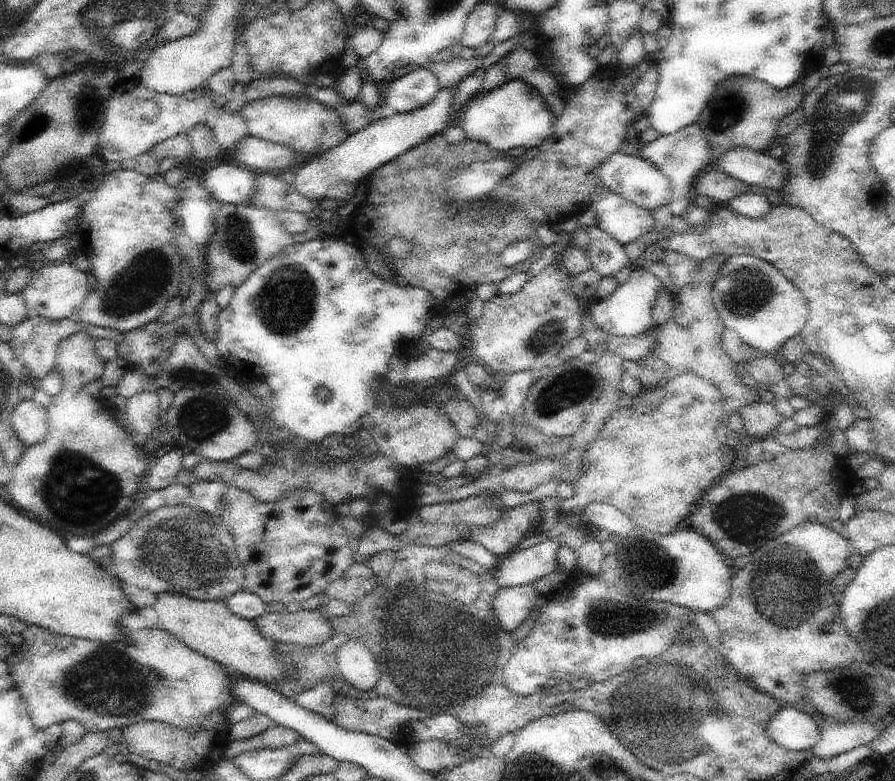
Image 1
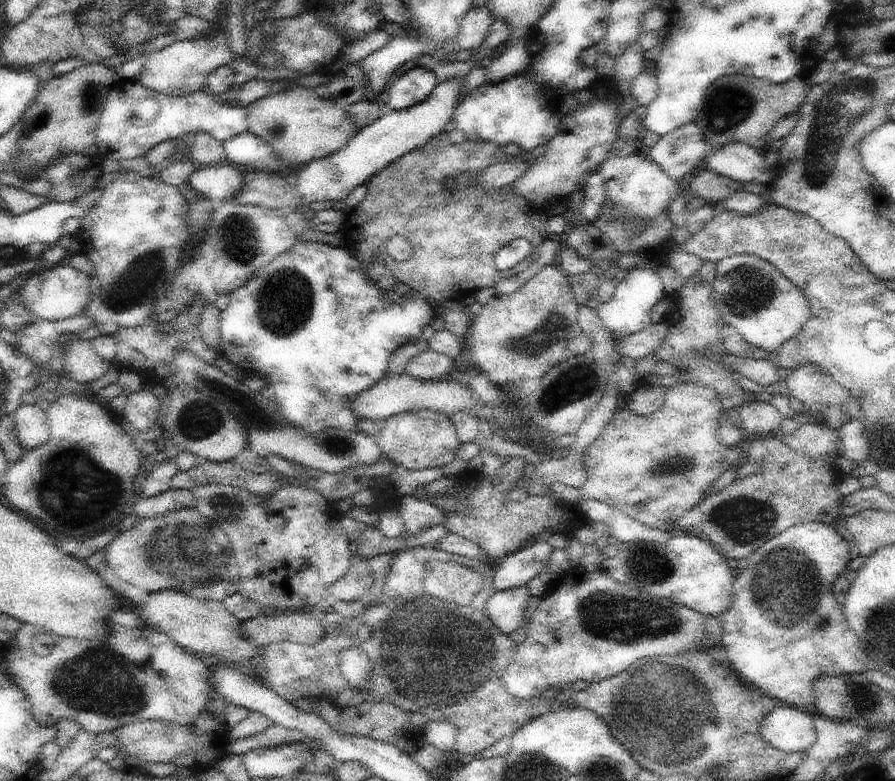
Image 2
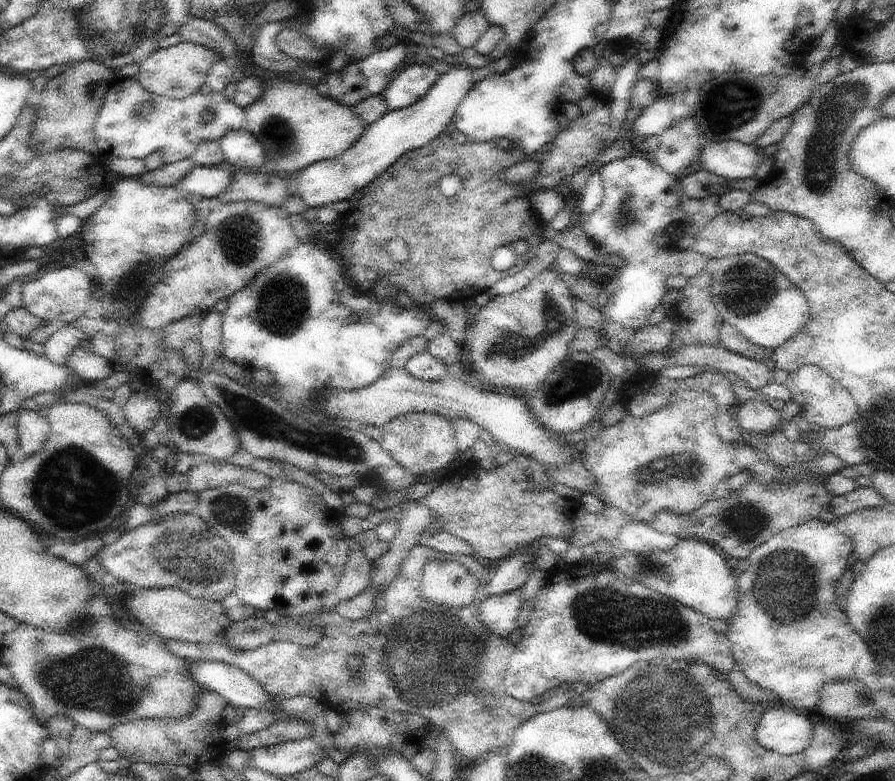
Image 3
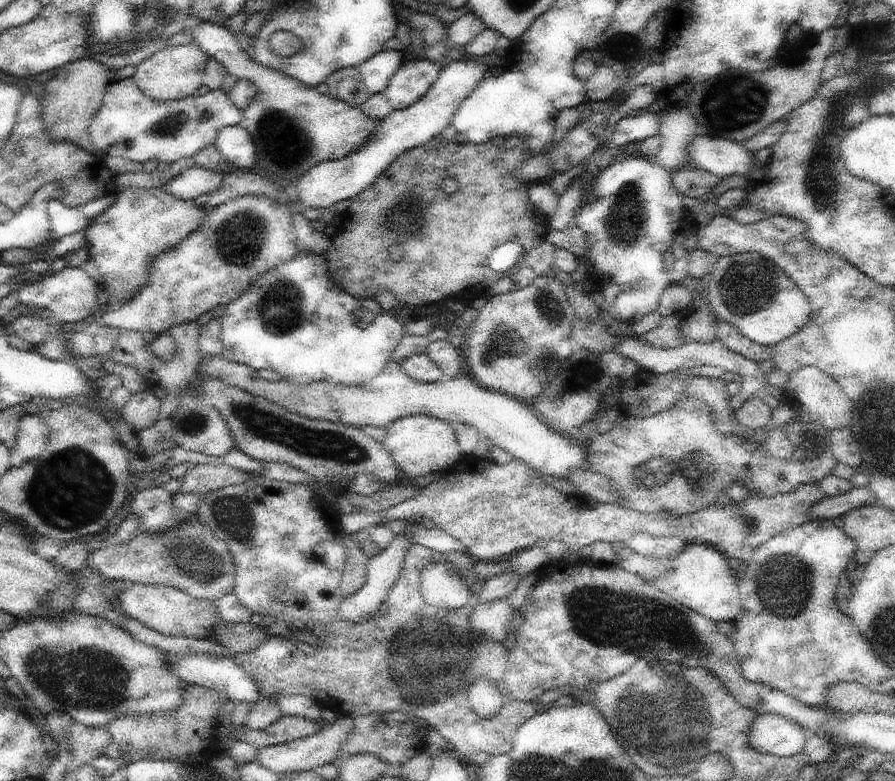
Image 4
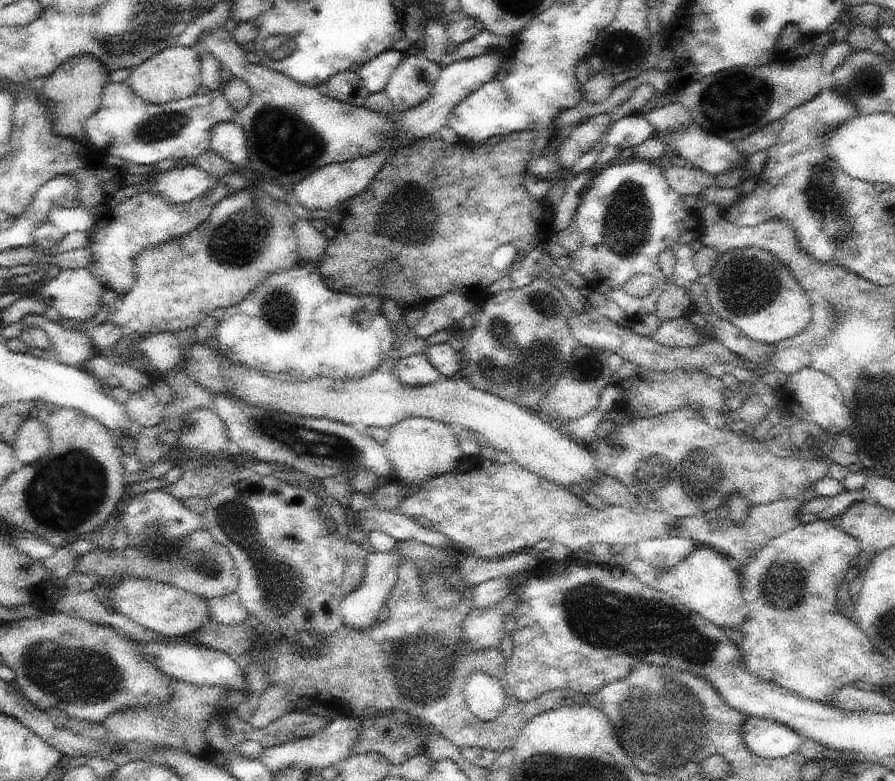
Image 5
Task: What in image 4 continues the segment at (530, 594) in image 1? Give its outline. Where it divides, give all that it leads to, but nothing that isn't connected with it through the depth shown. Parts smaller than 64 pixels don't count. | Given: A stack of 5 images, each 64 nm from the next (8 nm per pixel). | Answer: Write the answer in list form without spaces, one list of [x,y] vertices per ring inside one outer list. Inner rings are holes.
[[[508,598],[479,603],[470,616],[470,626],[474,632],[482,634],[488,640],[504,642],[511,632],[510,624],[512,624],[514,611]]]

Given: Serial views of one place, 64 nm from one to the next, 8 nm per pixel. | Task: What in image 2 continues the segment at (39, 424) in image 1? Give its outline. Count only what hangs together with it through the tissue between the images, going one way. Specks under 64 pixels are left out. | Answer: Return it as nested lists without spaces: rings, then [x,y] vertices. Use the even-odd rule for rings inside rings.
[[[22,403],[13,414],[17,435],[24,451],[40,448],[48,440],[49,420],[47,411],[42,410],[42,407]]]

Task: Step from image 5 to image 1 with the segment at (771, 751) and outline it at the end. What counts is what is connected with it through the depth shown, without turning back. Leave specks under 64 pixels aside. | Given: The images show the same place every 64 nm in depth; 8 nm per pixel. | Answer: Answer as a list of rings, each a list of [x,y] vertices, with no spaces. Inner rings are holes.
[[[782,705],[768,722],[766,732],[776,744],[792,752],[812,751],[820,740],[820,728],[816,722],[807,713],[792,706]]]

